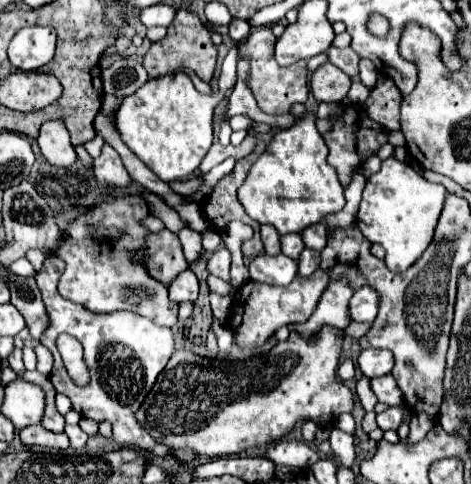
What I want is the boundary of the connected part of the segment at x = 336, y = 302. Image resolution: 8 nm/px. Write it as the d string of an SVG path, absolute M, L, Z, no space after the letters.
M346 277L330 279L326 293L322 293L318 307L314 309L310 319L304 325L290 325L290 329L298 329L298 333L304 337L316 333L322 325L334 325L346 329L350 325L348 303L352 295L354 287L350 287L350 281Z

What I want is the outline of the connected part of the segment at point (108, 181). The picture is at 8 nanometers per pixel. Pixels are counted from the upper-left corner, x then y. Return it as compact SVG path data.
M104 143L102 155L98 159L94 159L94 177L100 185L124 187L130 183L130 175L124 169L120 155L108 143Z

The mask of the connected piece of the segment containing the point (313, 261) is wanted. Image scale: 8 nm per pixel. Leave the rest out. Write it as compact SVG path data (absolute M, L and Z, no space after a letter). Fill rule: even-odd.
M304 249L298 257L298 273L300 275L312 275L320 267L320 253L314 249Z

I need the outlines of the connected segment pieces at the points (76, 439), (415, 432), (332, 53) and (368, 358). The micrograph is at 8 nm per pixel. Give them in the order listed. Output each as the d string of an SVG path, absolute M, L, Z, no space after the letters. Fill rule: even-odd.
M66 425L64 433L70 437L70 447L78 449L78 447L84 447L84 445L86 445L88 435L86 435L78 425Z
M412 413L412 421L410 421L410 435L408 439L412 443L420 441L428 431L430 427L434 427L434 423L430 421L430 417L426 413Z
M330 47L330 49L326 51L326 55L328 55L328 61L330 61L332 65L340 67L346 75L350 75L352 79L358 77L358 61L360 61L360 57L358 57L350 47L346 47L346 49Z
M364 349L358 357L358 367L360 371L374 379L374 377L382 377L386 373L392 371L394 367L394 357L390 351L382 351L382 349Z

